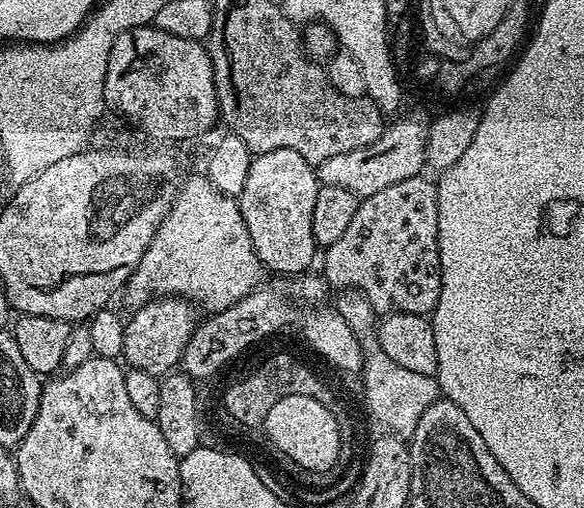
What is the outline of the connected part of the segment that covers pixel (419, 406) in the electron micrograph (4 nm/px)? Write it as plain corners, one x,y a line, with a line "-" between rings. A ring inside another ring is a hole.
363,295
355,298
354,311
344,305
337,308
340,317
348,321
348,329
356,333
360,341
360,349
364,356
364,366
360,372
362,383
366,386
366,407
383,423
387,432
401,437
414,434
420,417
424,417
424,409
432,405
440,397
438,380
433,375
415,373
412,369
404,369
404,365
396,365
388,353
384,353
382,342
378,339
376,312
373,305

